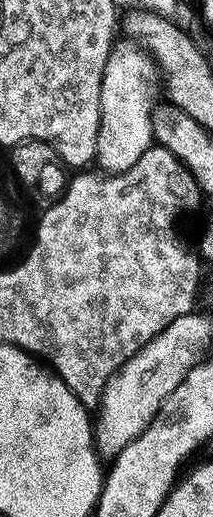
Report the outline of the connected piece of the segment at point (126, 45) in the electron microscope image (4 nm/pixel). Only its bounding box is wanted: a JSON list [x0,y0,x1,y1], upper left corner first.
[95,38,161,174]

